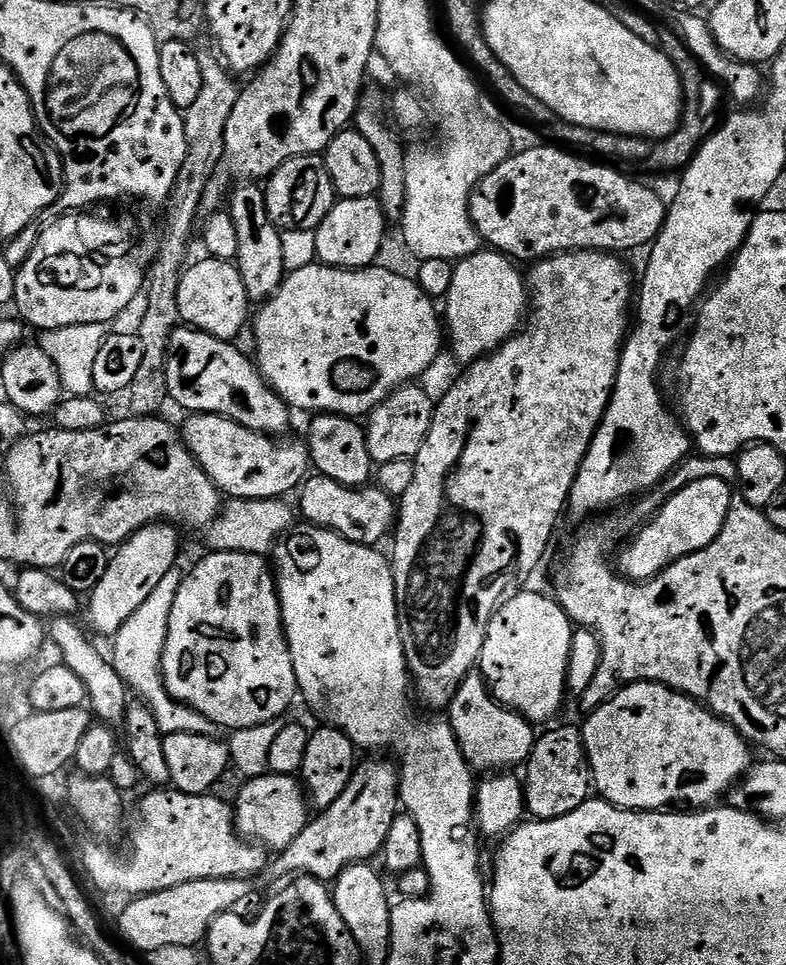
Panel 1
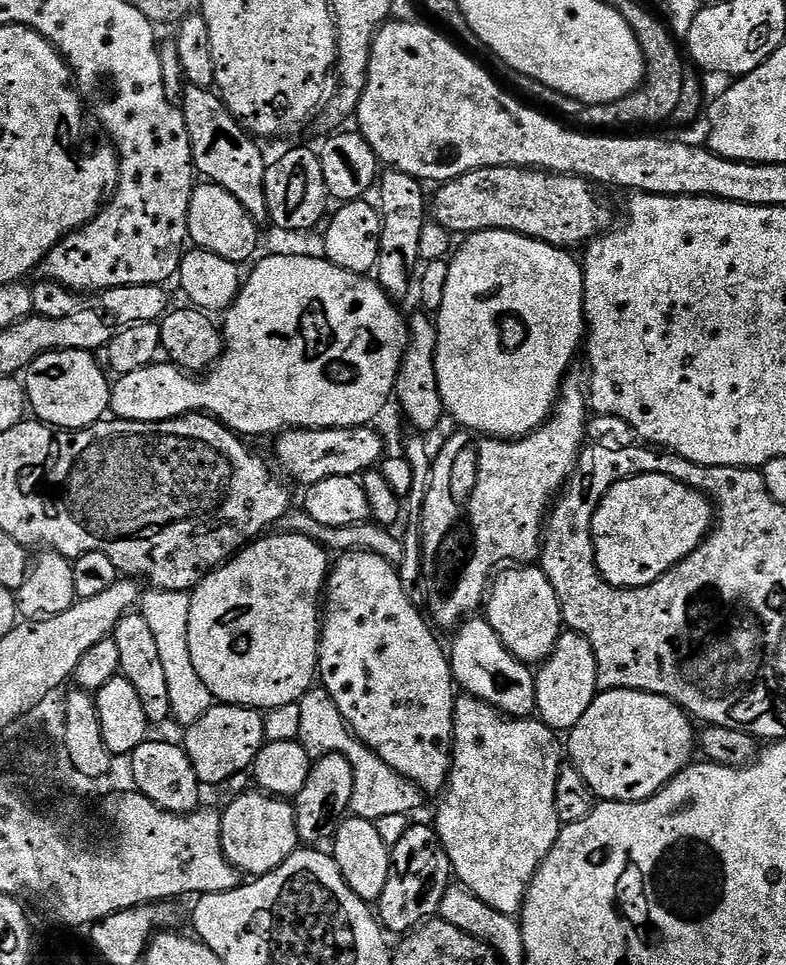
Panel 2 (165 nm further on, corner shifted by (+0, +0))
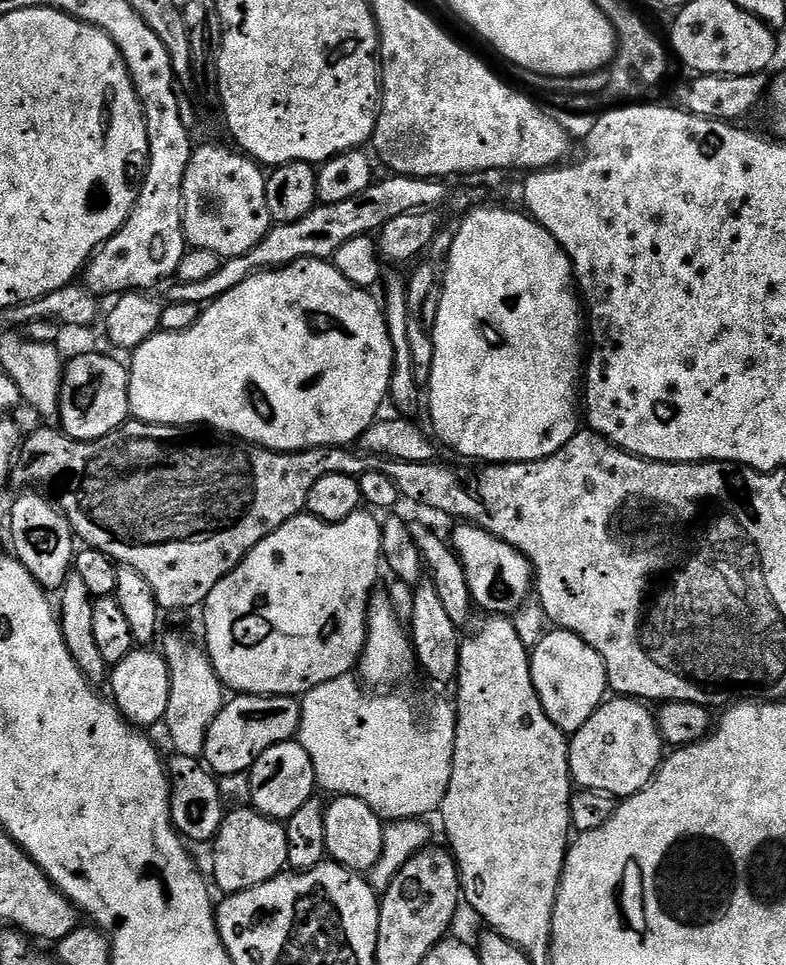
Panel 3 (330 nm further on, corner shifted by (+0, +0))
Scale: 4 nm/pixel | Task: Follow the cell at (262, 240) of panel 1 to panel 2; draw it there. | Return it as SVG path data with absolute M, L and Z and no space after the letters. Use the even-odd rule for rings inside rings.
M185 87L182 111L186 130L190 134L192 167L205 181L222 186L242 202L246 214L254 218L257 226L269 223L266 206L266 170L264 152L259 148L247 128L233 116L223 100L212 88Z

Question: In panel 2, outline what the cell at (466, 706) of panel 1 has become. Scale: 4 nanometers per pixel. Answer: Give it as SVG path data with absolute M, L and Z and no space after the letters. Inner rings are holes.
M468 618L455 629L456 637L452 640L452 652L450 648L450 663L452 665L452 678L455 687L461 693L478 698L490 706L494 706L505 716L513 718L528 718L536 712L536 678L533 669L518 659L498 638L494 626L490 626L487 618Z

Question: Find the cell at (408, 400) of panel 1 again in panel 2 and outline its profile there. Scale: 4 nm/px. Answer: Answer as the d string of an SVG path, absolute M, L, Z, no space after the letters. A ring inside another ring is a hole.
M416 310L410 316L408 324L408 349L400 363L400 372L396 375L395 403L400 403L404 416L413 424L415 431L420 434L429 434L440 424L440 419L445 419L444 403L440 397L438 374L436 373L436 347L438 334L436 325L431 315Z

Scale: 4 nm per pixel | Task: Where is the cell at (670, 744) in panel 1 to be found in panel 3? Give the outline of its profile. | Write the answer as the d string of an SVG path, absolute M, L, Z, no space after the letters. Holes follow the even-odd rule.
M612 698L607 702L601 704L598 711L590 717L586 722L586 726L582 726L578 731L571 733L570 739L568 740L568 774L571 777L573 785L577 789L587 790L590 792L604 792L608 796L614 796L617 798L627 798L633 796L635 792L641 792L647 784L652 781L652 776L656 773L657 768L662 763L662 742L659 738L659 732L656 729L656 722L651 711L647 712L645 705L636 698Z

